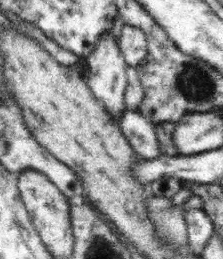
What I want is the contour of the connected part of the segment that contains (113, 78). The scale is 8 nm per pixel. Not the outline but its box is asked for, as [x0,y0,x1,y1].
[84,30,128,124]

